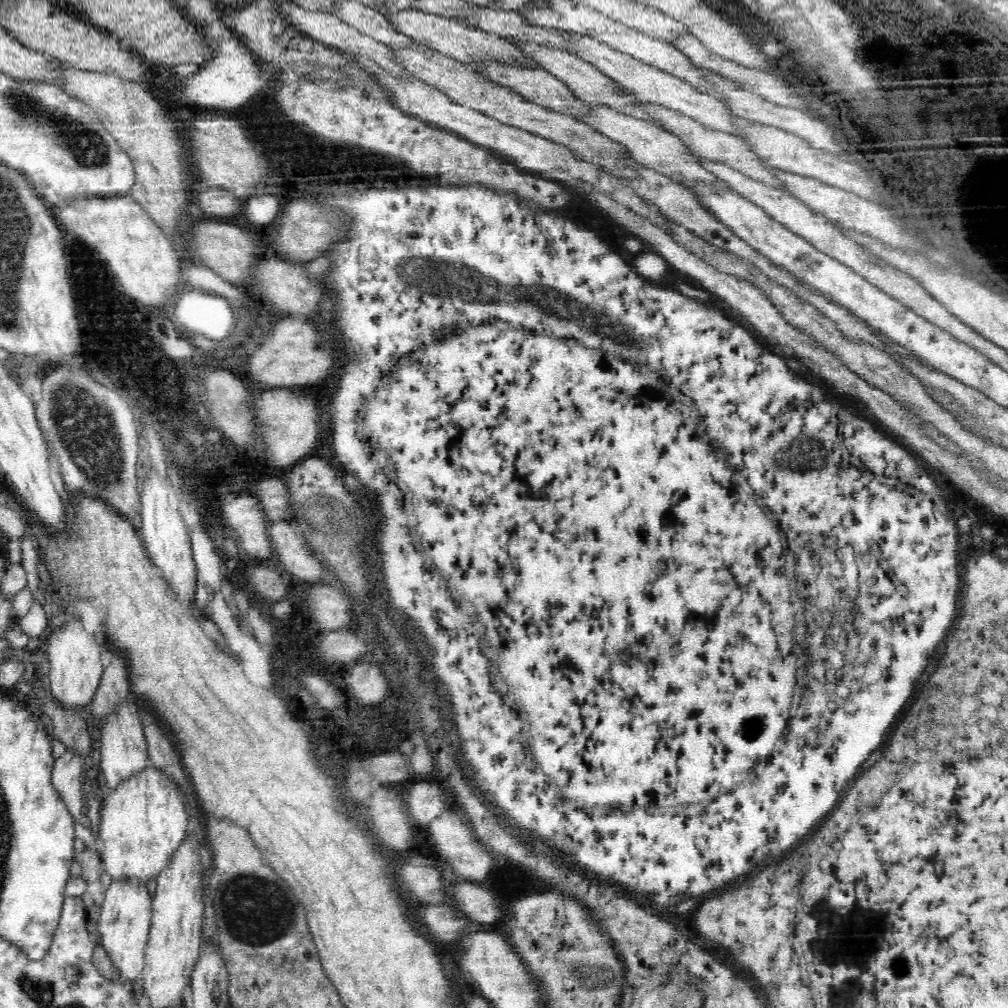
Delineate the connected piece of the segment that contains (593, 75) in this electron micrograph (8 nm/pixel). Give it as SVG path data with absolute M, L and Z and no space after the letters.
M524 43L514 44L521 46L528 55L532 55L537 62L542 64L544 70L568 85L568 87L572 89L572 92L584 102L604 104L608 108L611 108L622 115L627 115L639 119L640 121L644 121L644 123L648 123L648 125L657 126L658 128L662 127L664 129L664 125L662 125L663 123L660 120L653 118L644 107L640 105L641 101L638 97L627 92L622 85L610 78L610 76L603 74L596 66L558 49L526 45Z

